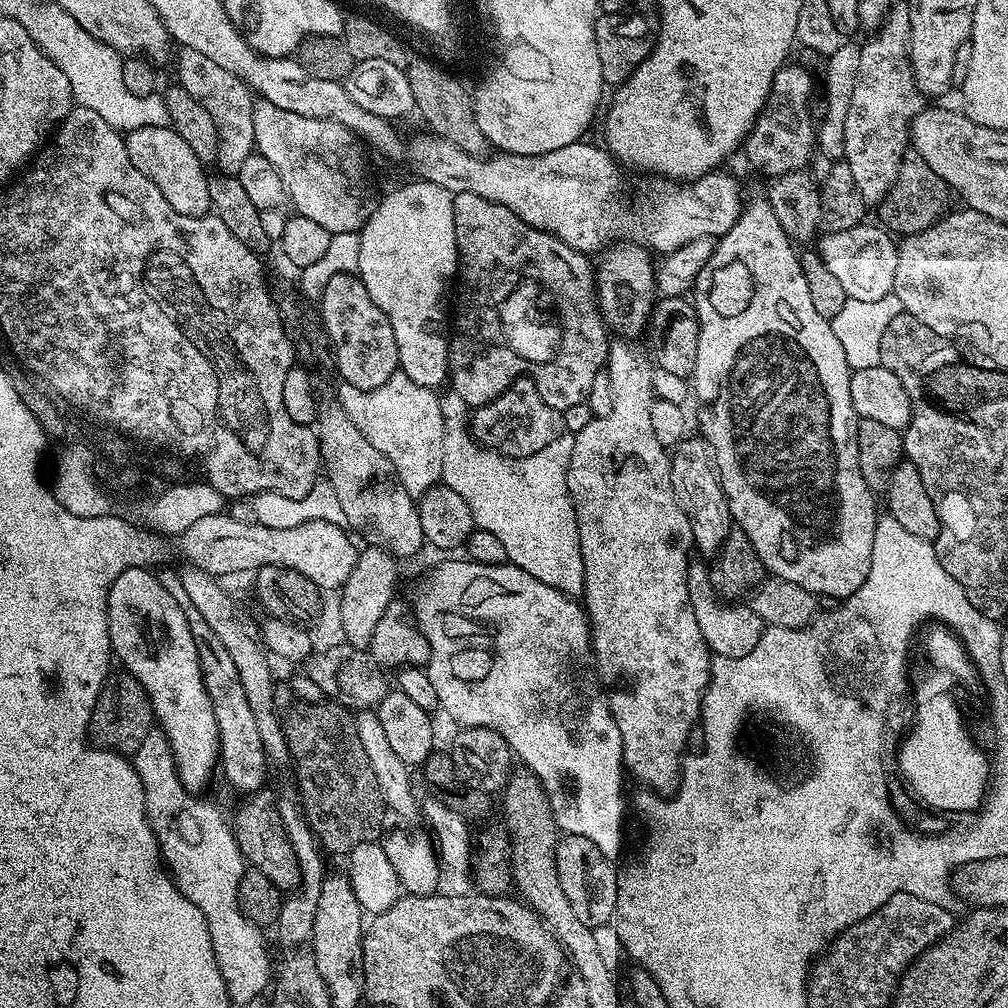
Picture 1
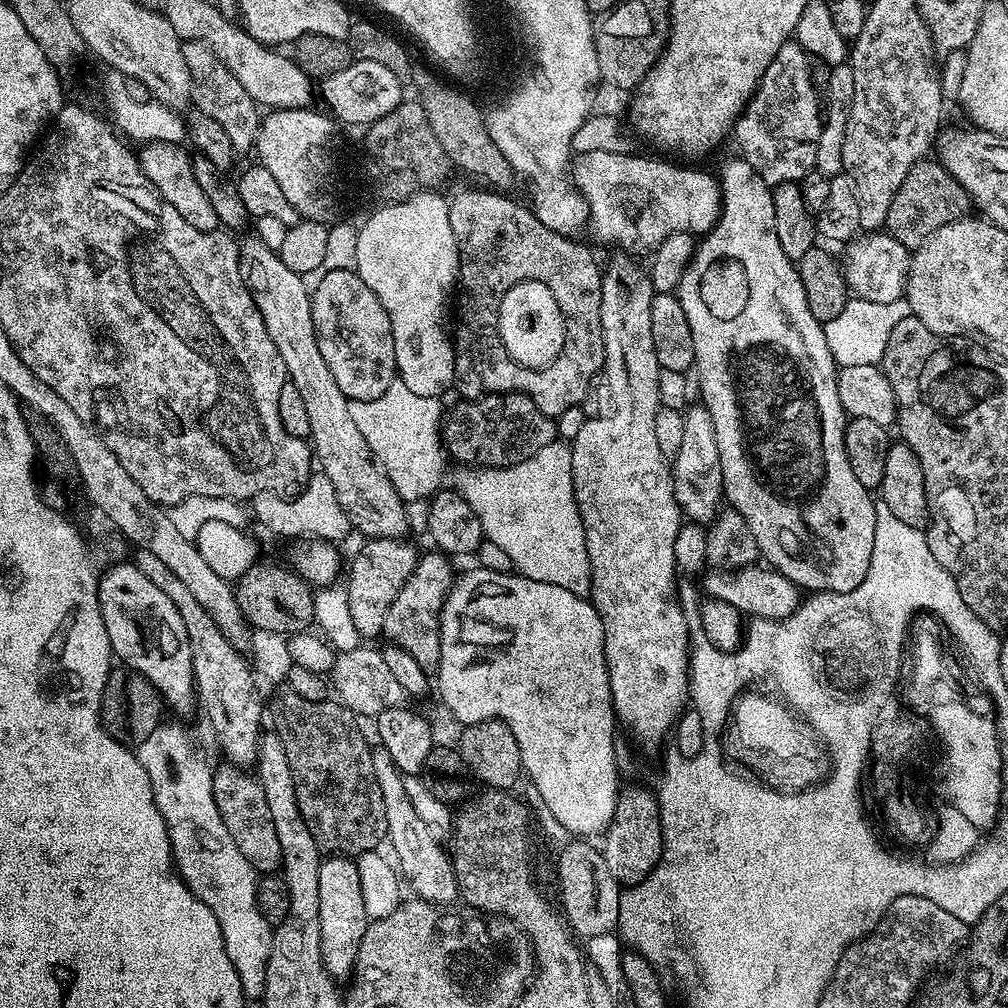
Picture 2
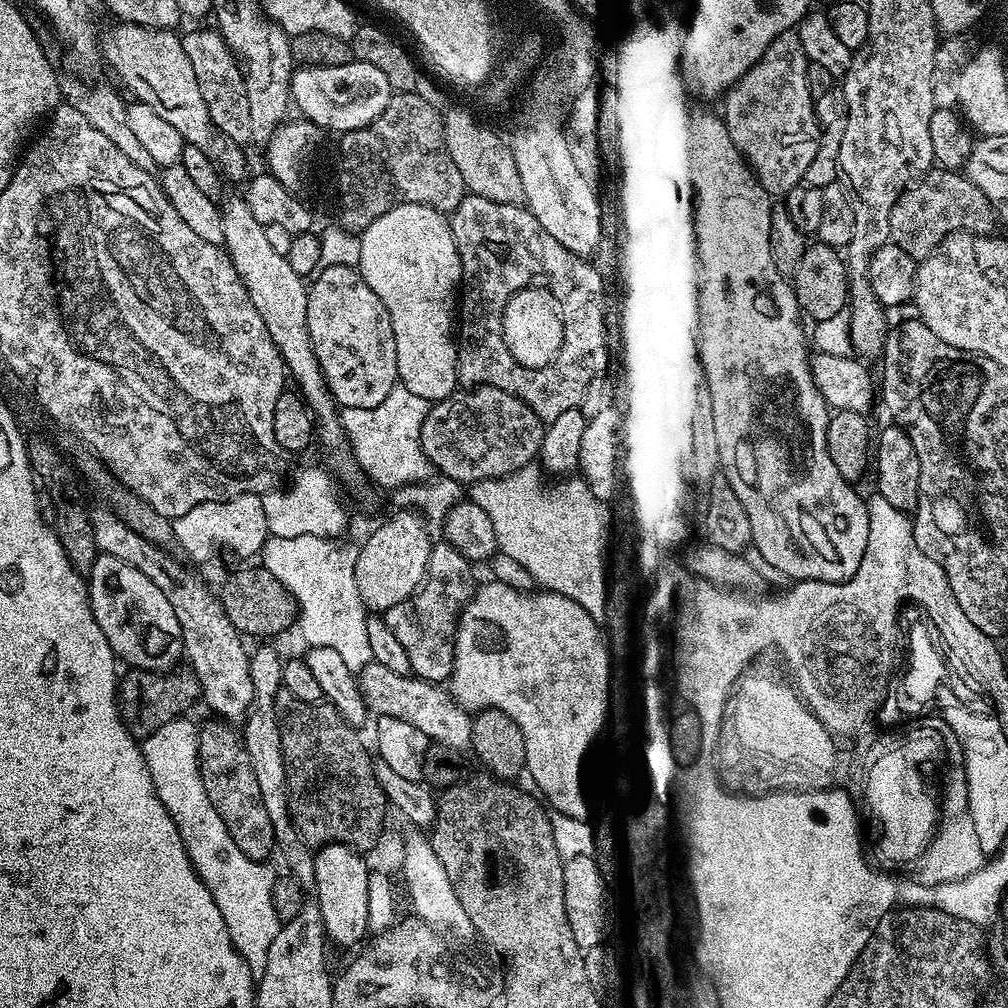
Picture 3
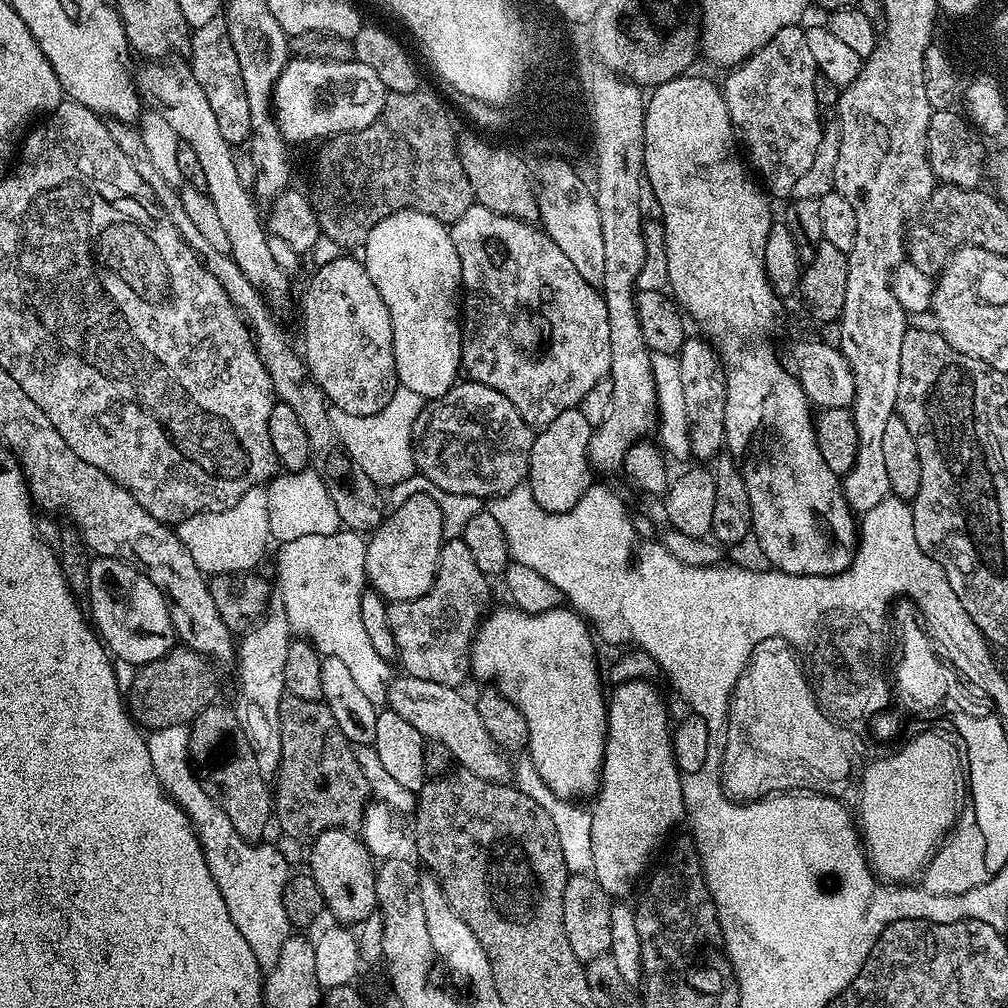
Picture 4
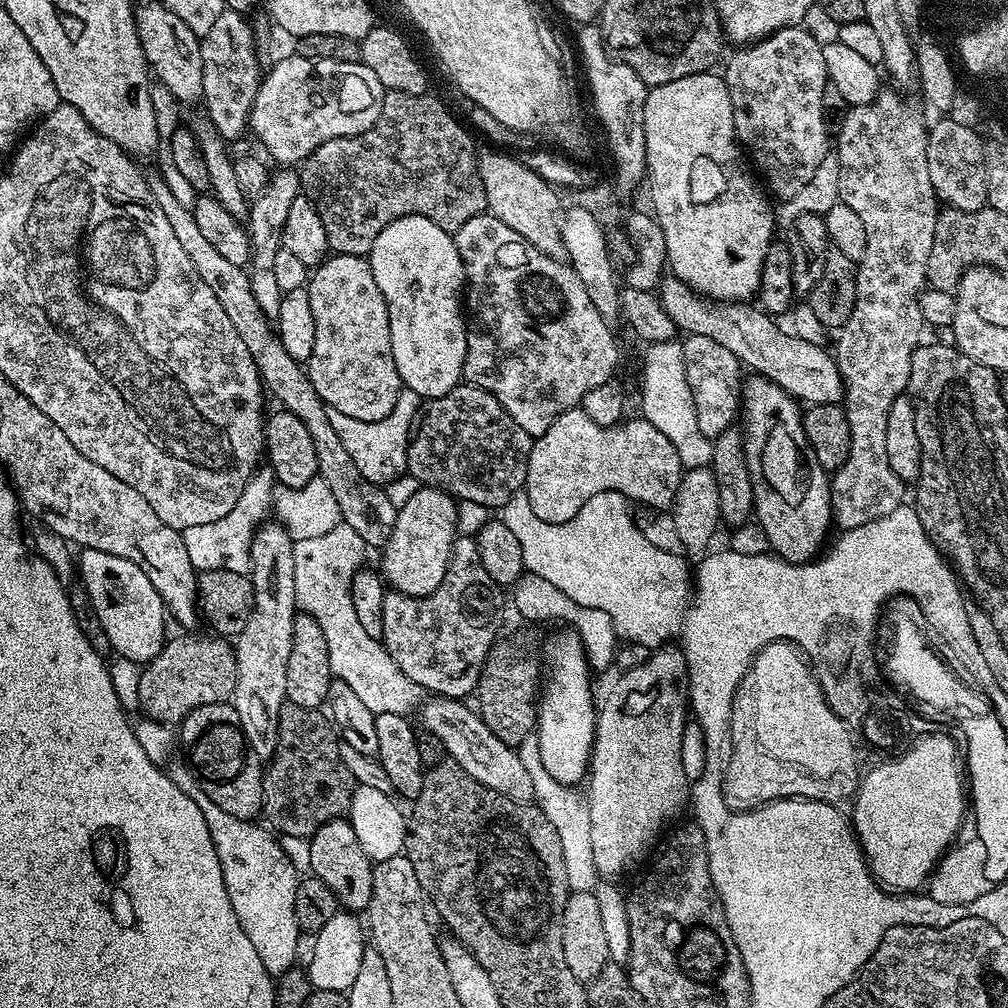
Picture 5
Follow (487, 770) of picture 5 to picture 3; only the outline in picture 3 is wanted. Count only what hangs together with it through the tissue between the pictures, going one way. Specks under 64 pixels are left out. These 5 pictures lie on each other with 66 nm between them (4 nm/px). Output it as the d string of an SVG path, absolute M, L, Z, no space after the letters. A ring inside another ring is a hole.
M375 662L368 664L358 672L361 696L368 706L369 713L376 716L402 718L402 722L410 722L417 730L422 730L429 741L450 746L457 750L468 750L472 747L472 716L468 709L452 697L447 687L431 684L415 675L403 676L394 674L394 670L386 670L386 666Z

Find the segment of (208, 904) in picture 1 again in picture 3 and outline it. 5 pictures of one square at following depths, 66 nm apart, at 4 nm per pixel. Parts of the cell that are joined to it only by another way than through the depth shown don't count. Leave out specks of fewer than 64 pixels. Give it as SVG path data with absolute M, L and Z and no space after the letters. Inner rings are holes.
M187 715L177 716L176 719L166 722L166 726L158 726L154 734L143 737L144 761L150 770L150 778L154 782L154 790L166 806L170 818L174 818L174 826L178 826L178 834L182 834L182 842L188 851L192 868L202 878L206 890L210 890L210 898L214 898L214 906L222 913L222 922L226 922L226 930L230 930L230 942L242 954L246 966L250 966L253 974L263 972L266 966L266 954L270 954L270 942L274 942L274 934L278 934L282 921L274 910L274 882L277 873L271 872L267 863L251 860L238 850L234 838L230 838L230 830L222 822L218 810L210 802L206 794L206 786L200 777L200 761L198 760L198 742L200 728L194 721L188 720Z

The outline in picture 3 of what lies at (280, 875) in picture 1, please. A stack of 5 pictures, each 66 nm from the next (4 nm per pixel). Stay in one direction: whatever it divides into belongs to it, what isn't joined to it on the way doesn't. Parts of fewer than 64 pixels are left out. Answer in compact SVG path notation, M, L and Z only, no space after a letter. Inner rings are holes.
M227 722L203 725L200 728L200 741L198 742L198 760L200 761L200 777L206 786L206 794L218 810L226 830L230 830L230 838L234 838L238 850L246 854L246 858L267 861L268 855L276 848L276 835L274 826L270 826L270 814L266 814L266 806L262 803L262 790L258 790L258 782L254 778L254 769L250 767L250 754L246 754L241 735L233 725Z

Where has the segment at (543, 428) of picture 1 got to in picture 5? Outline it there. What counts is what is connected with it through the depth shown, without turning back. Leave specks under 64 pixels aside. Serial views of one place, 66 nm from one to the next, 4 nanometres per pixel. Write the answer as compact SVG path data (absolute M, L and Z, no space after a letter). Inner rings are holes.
M461 382L457 384L454 390L450 390L442 398L421 403L420 411L416 413L416 418L412 421L412 429L408 432L407 473L416 478L421 485L430 488L440 488L457 501L469 500L470 502L481 503L482 506L489 510L499 510L503 508L506 502L510 502L510 498L517 495L524 487L533 439L533 436L526 434L526 430L522 430L522 426L518 426L518 422L514 422L514 418L510 418L510 414L506 414L506 410L498 402L498 398L494 398L494 394L490 394L481 388L475 388L473 384Z

